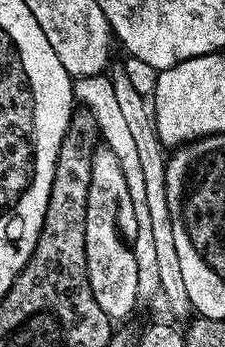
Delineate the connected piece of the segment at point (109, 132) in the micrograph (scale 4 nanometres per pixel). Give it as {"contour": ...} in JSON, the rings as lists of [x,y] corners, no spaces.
{"contour":[[[108,75],[99,77],[77,77],[74,81],[74,97],[77,102],[84,101],[83,108],[91,112],[96,120],[97,128],[102,134],[103,144],[114,155],[118,155],[118,163],[122,167],[122,175],[126,175],[126,187],[130,187],[130,199],[134,203],[134,219],[138,219],[138,231],[134,235],[134,260],[138,263],[138,295],[140,301],[146,303],[152,296],[159,294],[160,283],[158,277],[157,251],[154,248],[153,228],[150,227],[149,208],[146,207],[145,176],[142,175],[141,159],[134,143],[129,125],[121,114],[121,107],[114,95],[111,79]]]}

